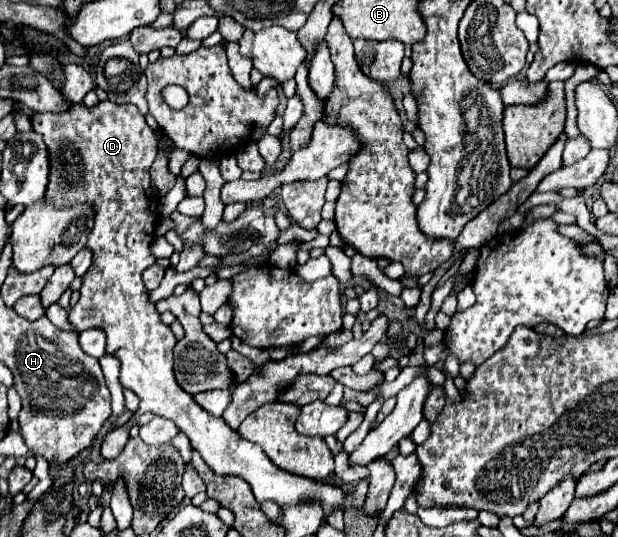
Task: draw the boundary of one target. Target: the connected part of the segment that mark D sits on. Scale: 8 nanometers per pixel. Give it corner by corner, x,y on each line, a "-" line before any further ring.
109,100
91,108
69,104
69,110
61,114
33,114
31,126
43,136
51,156
51,176
43,200
53,202
57,208
91,204
95,212
95,224
85,244
85,248
93,252
93,262
83,274
79,300
71,308
69,320
79,330
99,328
105,332
105,352
121,362
119,380
123,388
133,390
141,400
133,420
105,434
101,456
117,458
129,438
129,428
137,424
141,414
153,412
173,420
215,474
243,478
251,486
257,502
271,500
279,506
293,506
319,500
325,514
341,508
345,494
339,486
279,470
263,454
259,444
243,440
223,418
203,412
193,396
175,384
173,346
177,340
171,328
161,322
159,312
155,310
155,304
149,302
149,292
141,282
143,270
157,260
151,252
151,242
159,216
157,196
149,182
149,168
157,156
157,134
147,126
139,110
133,104
113,104

